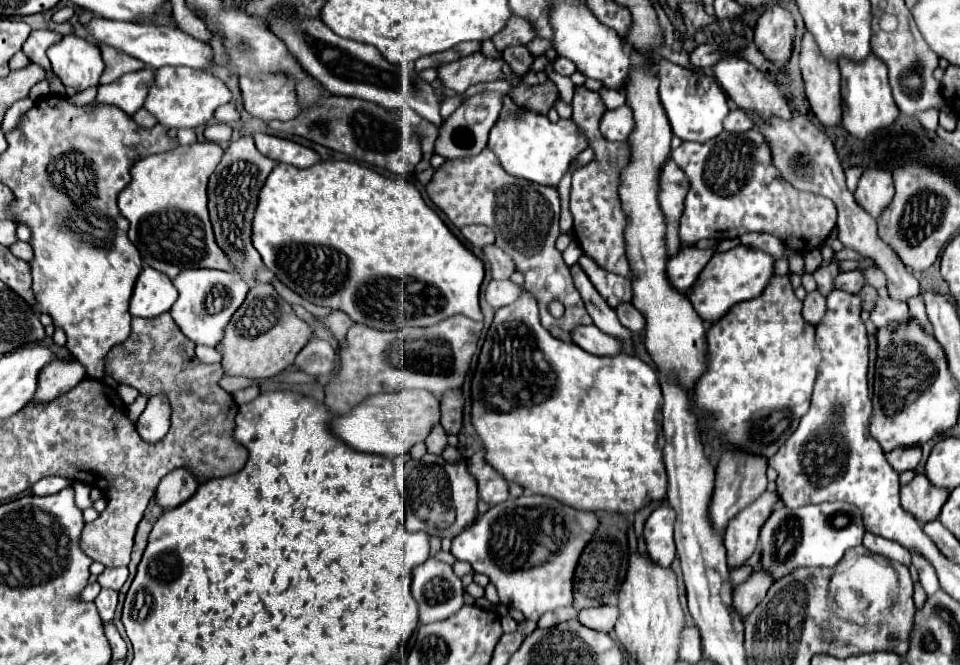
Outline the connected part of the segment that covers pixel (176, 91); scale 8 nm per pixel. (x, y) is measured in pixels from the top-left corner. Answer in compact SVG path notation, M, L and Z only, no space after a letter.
M160 67L154 73L144 109L166 129L196 129L212 121L216 107L230 101L228 87L208 71L190 67Z

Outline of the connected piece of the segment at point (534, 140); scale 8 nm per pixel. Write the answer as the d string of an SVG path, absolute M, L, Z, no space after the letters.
M516 109L514 113L502 117L490 131L488 139L488 149L500 159L506 173L542 185L558 185L562 175L568 171L570 161L586 147L586 137L570 119L552 123L546 115L528 109Z

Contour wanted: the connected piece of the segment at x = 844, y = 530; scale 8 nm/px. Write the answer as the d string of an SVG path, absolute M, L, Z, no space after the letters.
M820 503L798 509L784 505L770 515L760 531L760 569L778 581L798 567L834 567L846 549L862 543L862 537L862 515L850 503Z

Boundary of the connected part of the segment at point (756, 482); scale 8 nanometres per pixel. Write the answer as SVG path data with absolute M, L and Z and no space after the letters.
M722 453L716 465L716 489L710 501L708 517L712 527L722 535L728 521L738 515L744 507L754 503L766 491L766 459L764 457L746 457L744 453Z

